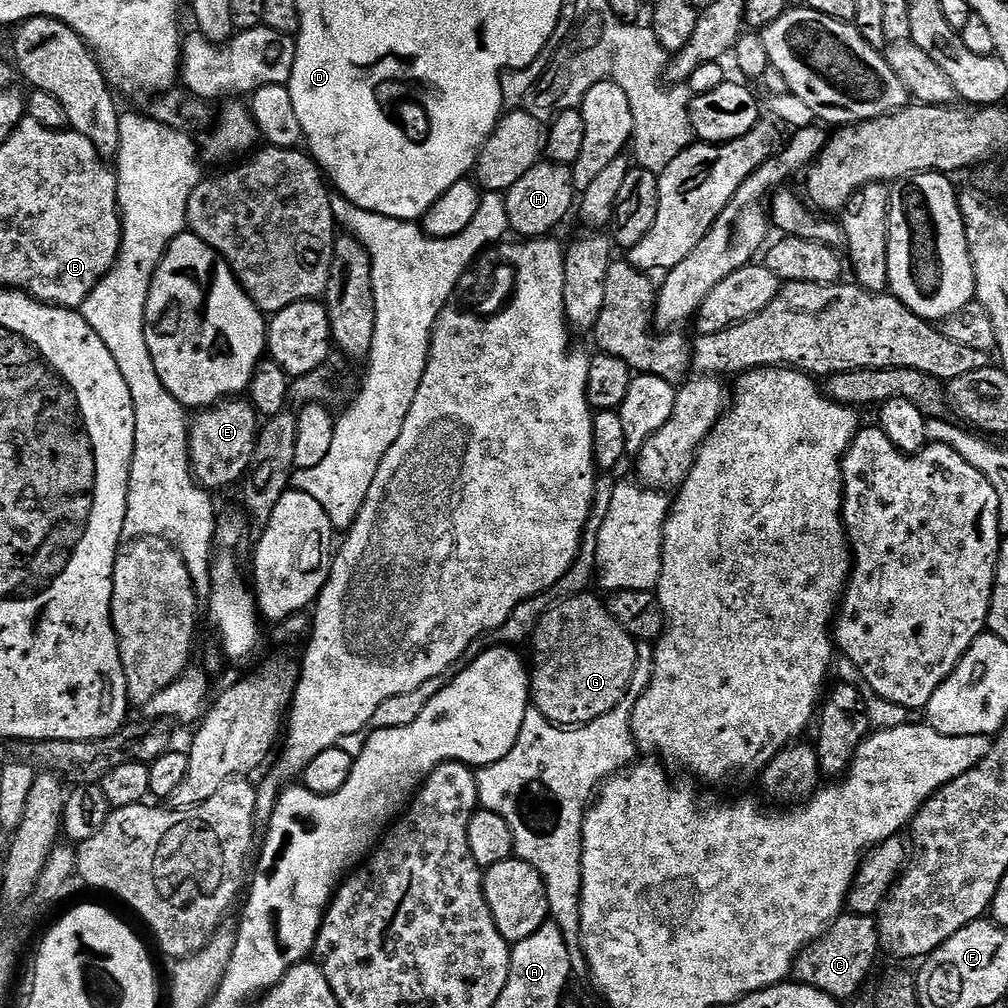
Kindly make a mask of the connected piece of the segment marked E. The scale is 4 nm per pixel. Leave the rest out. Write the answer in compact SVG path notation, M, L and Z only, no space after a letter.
M229 398L219 404L212 405L195 413L190 424L188 434L188 457L192 463L192 474L197 484L202 488L215 490L215 488L228 488L231 484L239 485L248 475L252 467L256 438L258 435L258 413L247 399Z

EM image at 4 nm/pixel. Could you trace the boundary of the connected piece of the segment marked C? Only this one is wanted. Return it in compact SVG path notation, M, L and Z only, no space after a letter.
M841 915L840 919L813 944L809 944L796 959L794 976L801 984L808 984L819 992L825 992L835 1000L847 1002L860 992L860 987L868 980L876 955L881 955L880 931L876 916Z

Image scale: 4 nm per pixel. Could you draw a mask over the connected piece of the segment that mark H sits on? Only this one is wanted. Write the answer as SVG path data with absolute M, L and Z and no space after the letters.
M541 162L535 164L530 170L526 170L526 174L522 174L522 178L518 178L518 182L514 182L514 186L509 188L504 196L504 205L506 206L506 214L508 215L508 227L513 233L524 236L520 238L544 238L552 232L564 219L568 216L568 211L573 211L574 205L577 203L578 193L572 184L572 169L567 164L553 164L551 162Z

